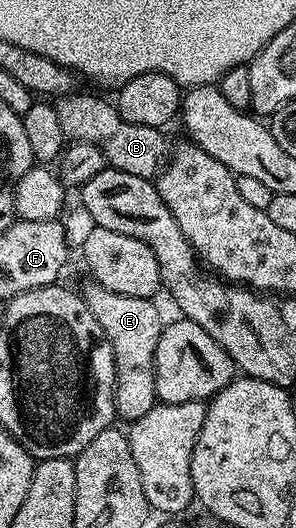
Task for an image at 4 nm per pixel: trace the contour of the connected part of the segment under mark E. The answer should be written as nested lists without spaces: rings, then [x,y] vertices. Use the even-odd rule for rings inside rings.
[[[88,282],[80,288],[82,300],[96,314],[96,322],[104,330],[108,342],[112,346],[114,365],[116,366],[116,382],[114,383],[114,410],[119,421],[133,422],[144,418],[148,410],[159,403],[156,394],[156,374],[154,359],[156,358],[156,342],[160,342],[160,334],[164,327],[164,319],[158,313],[153,299],[128,298],[128,294],[116,294],[95,282]]]

